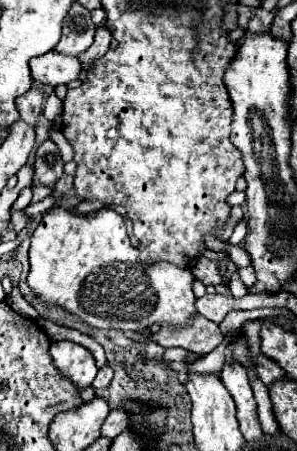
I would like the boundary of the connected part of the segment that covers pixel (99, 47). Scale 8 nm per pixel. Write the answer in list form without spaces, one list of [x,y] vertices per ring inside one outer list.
[[[98,26],[96,28],[96,38],[94,38],[94,44],[88,48],[88,52],[84,52],[80,56],[80,62],[82,62],[82,72],[80,72],[80,80],[86,80],[86,72],[88,72],[88,66],[94,62],[94,58],[100,58],[102,54],[106,54],[110,50],[110,42],[112,42],[112,32],[106,28],[106,26]]]

